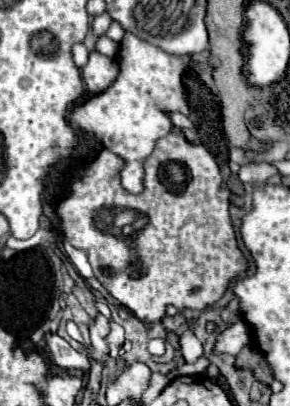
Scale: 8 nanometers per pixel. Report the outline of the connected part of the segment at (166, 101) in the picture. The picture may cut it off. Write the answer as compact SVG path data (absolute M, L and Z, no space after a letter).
M126 34L120 44L120 52L116 62L120 64L120 74L114 84L88 98L84 104L74 108L72 120L80 126L84 134L96 136L106 150L114 150L120 158L126 160L122 168L122 186L138 194L142 192L142 162L154 150L154 142L172 130L172 122L166 116L170 110L178 110L188 114L188 102L182 86L182 72L190 66L190 58L174 58L158 46L152 46L146 40L140 40L134 34Z

